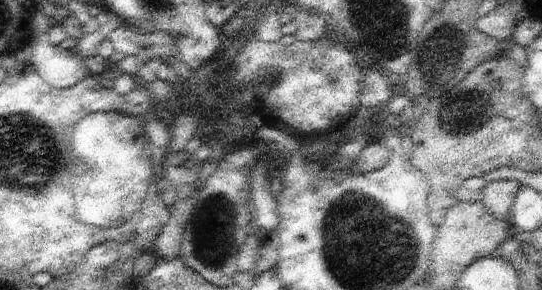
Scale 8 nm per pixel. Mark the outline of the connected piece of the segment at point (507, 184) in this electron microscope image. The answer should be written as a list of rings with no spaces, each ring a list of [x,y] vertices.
[[[499,179],[487,184],[484,190],[483,204],[495,218],[510,218],[511,209],[517,200],[517,192],[521,182],[517,180]]]

